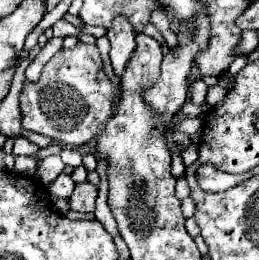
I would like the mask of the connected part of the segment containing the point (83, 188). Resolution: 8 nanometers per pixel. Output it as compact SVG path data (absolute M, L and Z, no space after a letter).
M84 181L78 183L72 199L70 199L70 209L72 211L82 211L82 213L92 213L94 211L94 203L96 203L96 195L98 195L98 187Z

